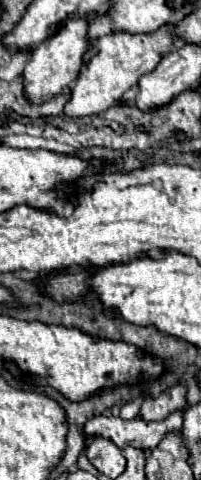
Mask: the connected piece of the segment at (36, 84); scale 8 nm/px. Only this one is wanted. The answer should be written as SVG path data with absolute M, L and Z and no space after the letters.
M74 18L70 22L66 22L66 26L62 26L62 30L58 30L58 34L46 38L46 42L42 42L34 54L32 60L26 64L24 68L24 82L26 82L26 98L30 98L30 102L42 102L42 98L52 98L60 92L64 92L66 88L70 88L78 74L80 74L80 66L82 66L82 56L86 54L86 50L90 50L92 40L88 38L88 18Z

